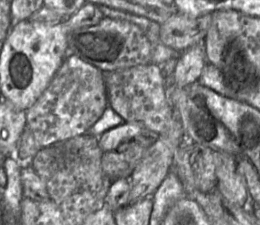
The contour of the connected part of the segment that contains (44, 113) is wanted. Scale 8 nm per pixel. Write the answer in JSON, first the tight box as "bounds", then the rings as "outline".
{"bounds":[26,55,108,148],"outline":[[[66,55],[48,87],[26,111],[27,127],[40,148],[86,134],[108,106],[104,73],[77,55]]]}

